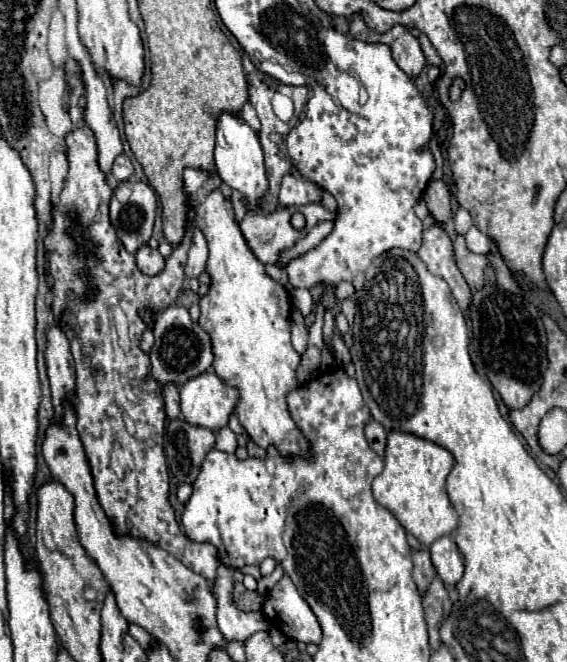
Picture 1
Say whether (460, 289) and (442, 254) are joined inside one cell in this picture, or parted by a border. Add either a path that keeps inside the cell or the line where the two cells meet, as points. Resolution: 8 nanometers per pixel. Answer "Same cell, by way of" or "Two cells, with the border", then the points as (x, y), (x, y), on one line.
Same cell, by way of (453, 270)

